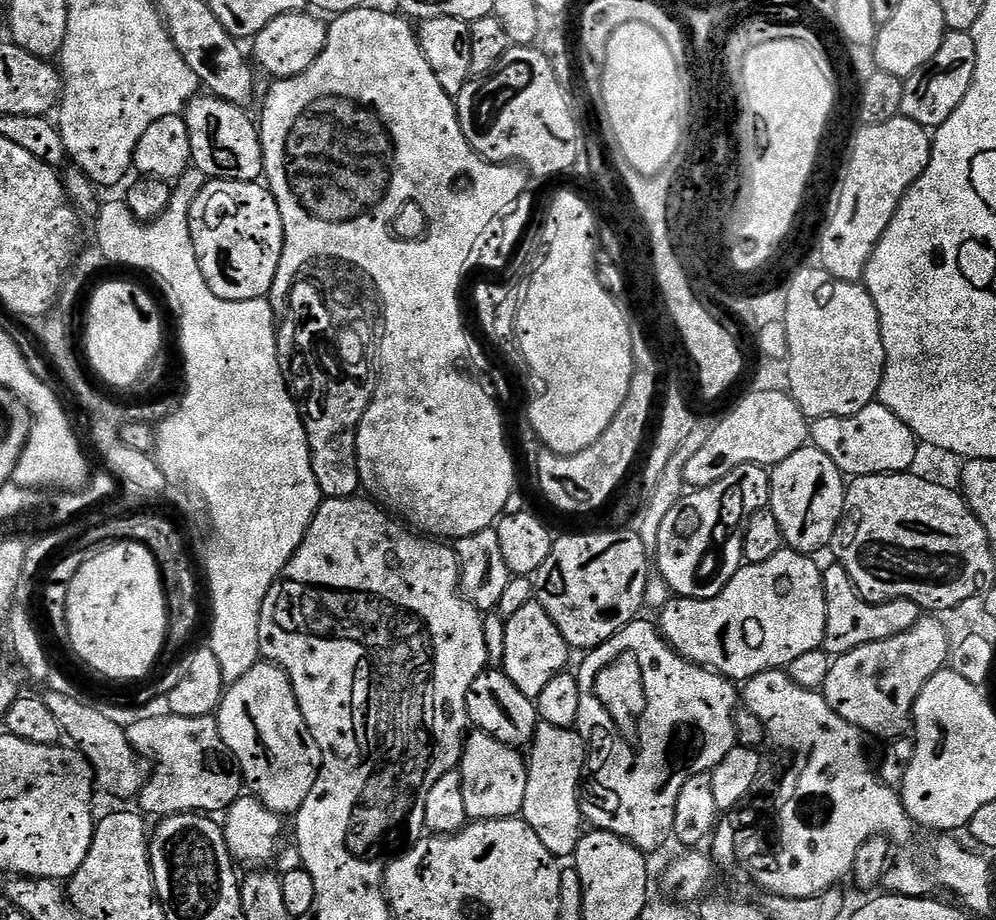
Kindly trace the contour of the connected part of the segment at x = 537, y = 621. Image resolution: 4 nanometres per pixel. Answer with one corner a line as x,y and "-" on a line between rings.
538,603
522,606
513,616
507,617
505,626
505,656
502,670
526,694
532,701
537,700
546,690
547,684
569,667
568,655
570,649
568,643
562,638
558,626
546,614
546,610

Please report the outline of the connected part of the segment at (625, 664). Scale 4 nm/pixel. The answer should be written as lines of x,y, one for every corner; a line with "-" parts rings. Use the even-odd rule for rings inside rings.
644,619
631,620
626,627
618,630
618,634
614,634
606,643
598,645
597,648
591,649
585,655
588,657
581,662
580,672
575,673
578,682
578,718
574,728
586,753
587,775
592,775
592,780
596,783
590,785
589,788
587,785
586,803
582,808
583,819
587,823
589,820
592,823
589,825
595,826
597,829
613,832
621,836
623,840
629,840
641,852
652,854
655,848
660,848
668,839
670,841
673,839
674,810
678,806
678,794
682,794
682,786
686,786
686,782
697,772
711,773
718,762
722,762
722,758
726,756
728,751
737,747
734,717
738,707
738,688
727,676
722,676
720,673
712,671
711,668
703,668
700,664
691,664
689,660
678,655
668,645
667,640
660,635
659,627
653,621
651,624
650,621

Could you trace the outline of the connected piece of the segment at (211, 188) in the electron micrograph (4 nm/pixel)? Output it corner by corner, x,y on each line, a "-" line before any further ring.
209,179
203,190
198,194
198,198
192,200
192,209
188,215
188,225
190,226
190,238
194,242
194,254
198,258
198,266
214,294
218,298
227,300
263,300
267,297
268,291
272,289
274,274
278,274
278,262
282,258
282,246
284,245
284,231
282,230
282,214
278,214
278,202
272,197
263,183
247,180
238,182
237,180
214,180

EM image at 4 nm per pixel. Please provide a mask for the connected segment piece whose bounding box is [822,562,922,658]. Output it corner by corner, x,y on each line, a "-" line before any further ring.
835,562
829,564
829,568
823,569
824,593
826,594
826,634
822,645
829,656
833,658
844,656
850,650
858,650
858,646
866,646
870,642
882,642
886,638
894,638
905,632
907,628
913,628
922,618
920,607
909,600
891,600
885,604
871,604
869,600
863,600
850,578
850,574
846,574
846,570
841,564

